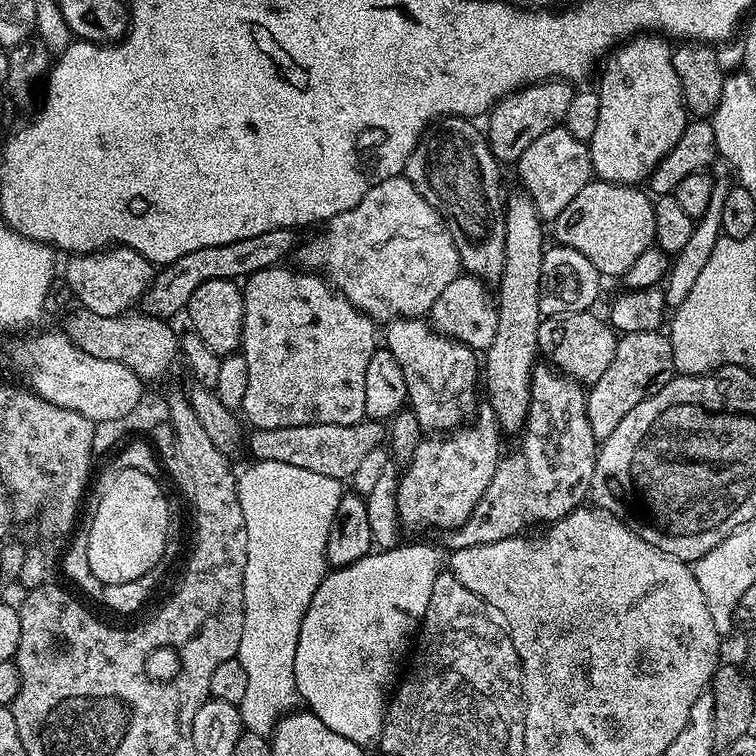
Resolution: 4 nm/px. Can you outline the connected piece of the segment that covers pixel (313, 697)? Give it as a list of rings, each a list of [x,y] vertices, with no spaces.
[[[403,544],[373,551],[345,568],[329,571],[302,618],[298,646],[294,650],[294,678],[299,699],[303,703],[305,700],[308,703],[305,705],[330,730],[361,746],[368,746],[371,740],[372,743],[379,741],[390,693],[398,680],[396,671],[400,668],[400,659],[407,648],[409,651],[410,641],[426,614],[434,578],[442,570],[442,556],[440,560],[430,545]]]

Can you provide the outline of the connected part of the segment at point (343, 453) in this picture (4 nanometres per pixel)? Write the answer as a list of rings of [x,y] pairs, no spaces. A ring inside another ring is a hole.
[[[367,418],[350,426],[334,426],[333,424],[307,424],[306,426],[278,426],[277,428],[257,428],[246,436],[246,452],[252,455],[253,461],[286,462],[286,466],[299,466],[302,470],[311,470],[313,474],[326,474],[326,478],[334,478],[341,482],[351,481],[354,470],[370,450],[381,447],[386,440],[386,428],[381,421]]]

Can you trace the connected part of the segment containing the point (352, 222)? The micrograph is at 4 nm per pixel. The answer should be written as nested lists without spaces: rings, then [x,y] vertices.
[[[402,174],[386,178],[386,182],[374,186],[358,206],[342,210],[342,214],[330,218],[320,230],[313,240],[305,239],[297,247],[295,263],[301,269],[325,277],[358,311],[377,322],[420,318],[431,313],[434,302],[438,302],[438,294],[442,294],[442,290],[446,290],[446,286],[450,286],[462,272],[458,250],[444,224],[444,217]]]

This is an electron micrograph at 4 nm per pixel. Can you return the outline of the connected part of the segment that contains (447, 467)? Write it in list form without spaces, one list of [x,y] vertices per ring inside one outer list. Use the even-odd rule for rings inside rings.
[[[451,430],[443,434],[428,434],[418,442],[413,458],[406,464],[396,488],[396,505],[401,529],[424,532],[427,528],[460,528],[472,516],[474,506],[486,494],[486,486],[494,478],[494,470],[502,458],[500,452],[502,434],[453,434]]]

